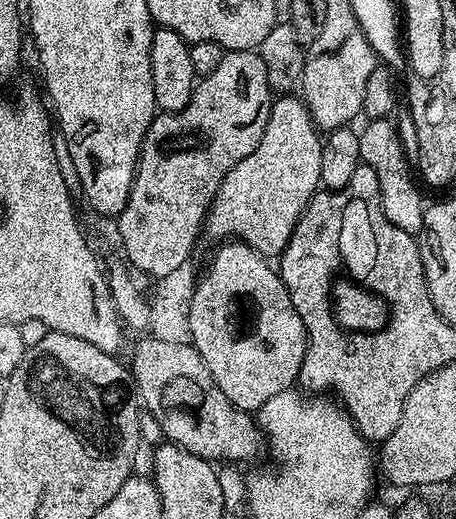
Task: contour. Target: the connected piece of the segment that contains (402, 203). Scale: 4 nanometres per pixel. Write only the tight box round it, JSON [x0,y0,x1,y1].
[360,117,427,237]

